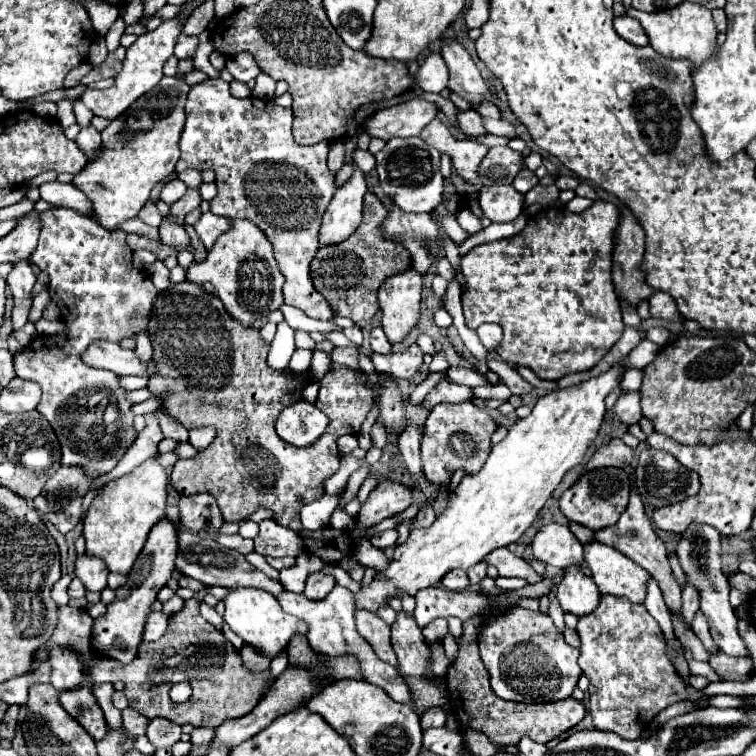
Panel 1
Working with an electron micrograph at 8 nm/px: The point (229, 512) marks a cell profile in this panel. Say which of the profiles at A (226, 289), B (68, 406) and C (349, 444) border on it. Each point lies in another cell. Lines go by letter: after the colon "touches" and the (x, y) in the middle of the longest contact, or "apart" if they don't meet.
A: touches (229, 313)
B: touches (150, 311)
C: touches (337, 440)

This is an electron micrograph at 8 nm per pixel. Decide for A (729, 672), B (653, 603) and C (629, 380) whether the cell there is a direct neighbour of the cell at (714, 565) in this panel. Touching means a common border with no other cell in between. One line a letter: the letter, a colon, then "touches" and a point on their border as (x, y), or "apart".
A: touches (732, 655)
B: apart
C: apart

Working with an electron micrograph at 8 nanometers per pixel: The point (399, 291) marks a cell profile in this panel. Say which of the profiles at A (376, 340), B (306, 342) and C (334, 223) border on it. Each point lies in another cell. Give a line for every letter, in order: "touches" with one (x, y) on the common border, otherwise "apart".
A: touches (385, 334)
B: apart
C: apart

